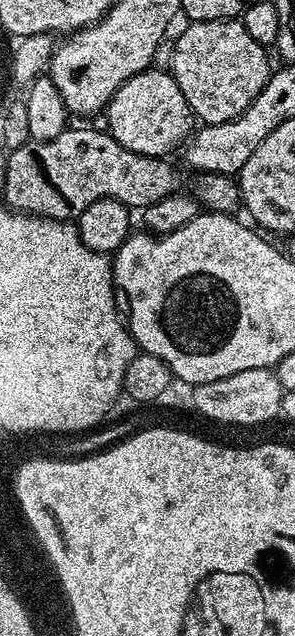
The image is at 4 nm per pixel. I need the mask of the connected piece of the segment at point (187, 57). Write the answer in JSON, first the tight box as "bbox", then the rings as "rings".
{"bbox":[172,18,272,124],"rings":[[[241,18],[190,23],[172,45],[172,52],[176,84],[180,85],[185,100],[203,124],[232,121],[244,113],[272,74],[267,48],[252,41]]]}

